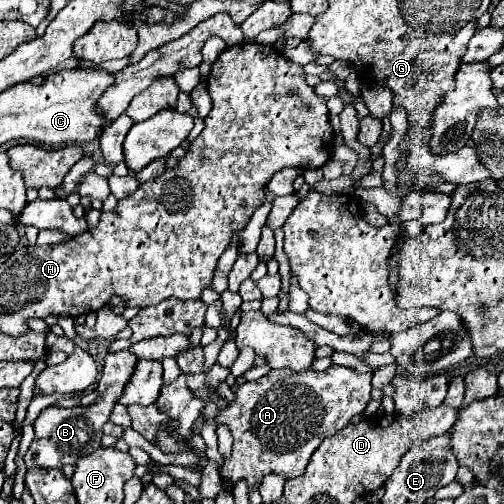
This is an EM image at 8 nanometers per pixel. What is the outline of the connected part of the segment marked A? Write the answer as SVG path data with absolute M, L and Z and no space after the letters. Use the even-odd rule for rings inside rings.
M213 364L213 366L211 366L211 368L207 370L207 372L199 372L199 374L187 374L187 386L189 386L189 390L191 390L191 392L193 392L195 396L199 396L201 400L205 400L205 408L201 410L201 416L199 416L199 418L197 418L197 422L193 424L193 434L199 434L199 432L201 432L201 428L203 428L203 426L205 426L207 422L213 422L215 426L221 426L221 424L223 424L223 426L227 426L227 428L229 428L229 432L233 434L233 450L231 450L231 456L227 456L227 458L223 458L223 466L221 466L221 478L223 478L223 480L225 480L225 482L227 482L227 484L229 484L231 488L235 488L239 480L245 480L245 482L247 482L247 488L249 488L249 494L251 494L253 490L257 490L257 488L261 486L261 482L263 482L263 478L265 478L267 474L277 474L277 476L283 476L283 478L297 478L297 476L301 476L301 474L305 472L305 468L307 468L307 464L309 464L309 458L311 458L311 454L313 454L313 452L317 450L317 446L319 446L319 444L321 444L321 442L323 442L323 440L325 440L327 436L333 436L333 434L337 434L339 430L343 430L343 428L345 428L345 426L347 426L349 422L351 422L351 418L353 418L355 414L361 414L361 412L365 410L365 406L367 406L367 402L371 400L371 372L365 372L365 374L359 374L357 370L351 370L351 368L345 368L345 366L335 366L335 364L333 364L333 366L329 366L329 368L327 368L327 370L323 370L323 372L313 372L313 370L303 370L303 372L293 372L293 370L271 370L271 372L267 374L267 376L263 376L263 378L259 378L259 380L255 380L255 382L245 382L245 384L241 384L239 388L235 388L235 398L233 398L231 402L227 402L227 408L219 408L219 406L215 404L215 400L213 400L211 396L213 396L213 394L217 394L217 386L219 386L219 384L221 384L221 382L223 382L223 380L225 380L227 376L229 376L229 368L225 368L225 366L221 366L221 364ZM227 470L233 470L233 472L237 472L237 476L243 476L243 478L239 478L239 480L237 480L237 478L233 478L233 480L231 480L231 478L227 478L227 476L229 476L229 472L227 472ZM251 472L255 472L255 478L249 478L249 480L247 480L245 476L247 476L247 474L251 474Z

